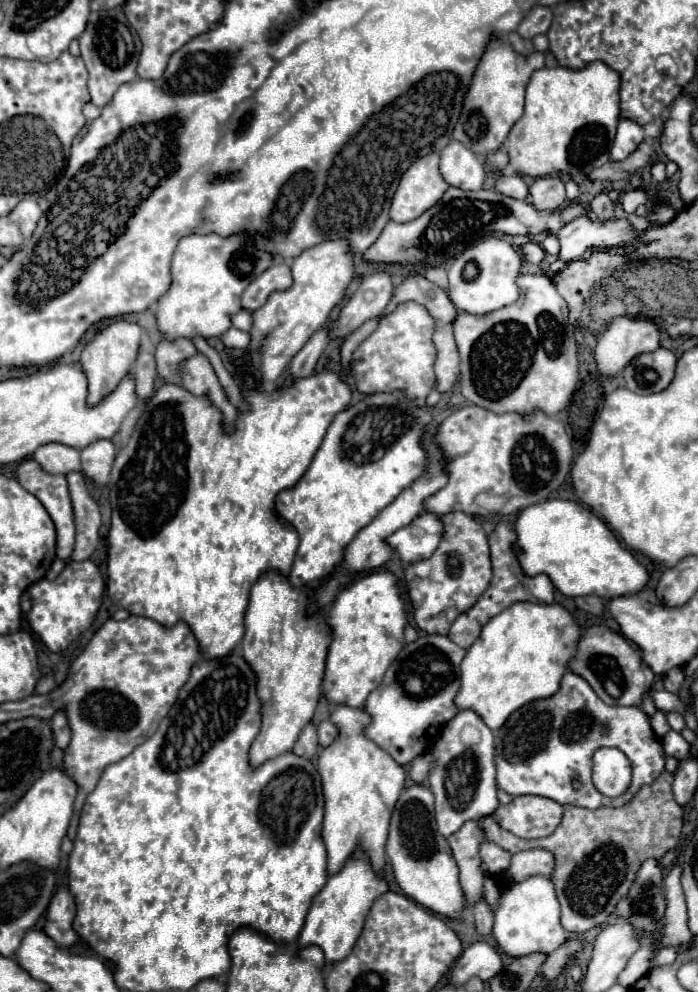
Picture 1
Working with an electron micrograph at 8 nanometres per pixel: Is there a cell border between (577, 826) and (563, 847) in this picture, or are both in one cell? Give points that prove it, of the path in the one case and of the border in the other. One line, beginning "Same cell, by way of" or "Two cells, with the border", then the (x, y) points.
Same cell, by way of (576, 835)

